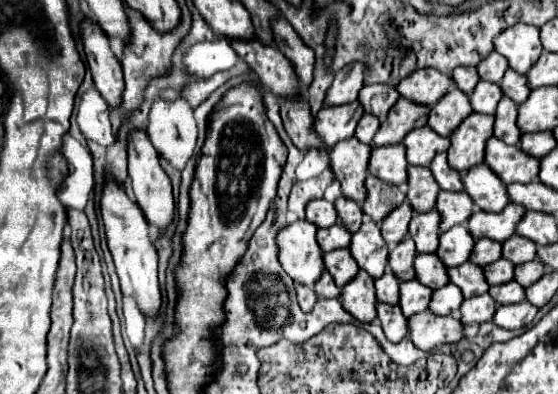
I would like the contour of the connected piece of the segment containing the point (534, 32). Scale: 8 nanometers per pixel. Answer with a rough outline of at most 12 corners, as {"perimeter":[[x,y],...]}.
{"perimeter":[[516,23],[494,39],[508,67],[526,73],[542,53],[540,29]]}

